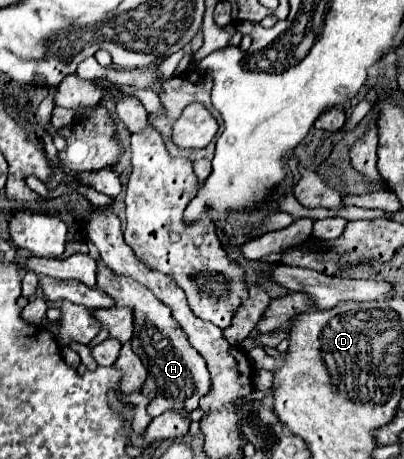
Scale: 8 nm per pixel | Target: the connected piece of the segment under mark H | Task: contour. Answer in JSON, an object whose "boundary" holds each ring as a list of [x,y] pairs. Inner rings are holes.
{"boundary":[[[97,260],[97,288],[103,288],[117,306],[131,306],[135,310],[135,334],[133,334],[133,350],[145,362],[147,380],[143,384],[145,392],[155,390],[155,398],[149,404],[149,414],[159,416],[165,410],[173,408],[199,408],[201,396],[205,396],[211,388],[211,378],[203,356],[189,344],[183,328],[171,316],[171,310],[153,296],[149,288],[137,284],[127,276],[117,276],[103,260]],[[181,394],[189,394],[181,402]]]}

